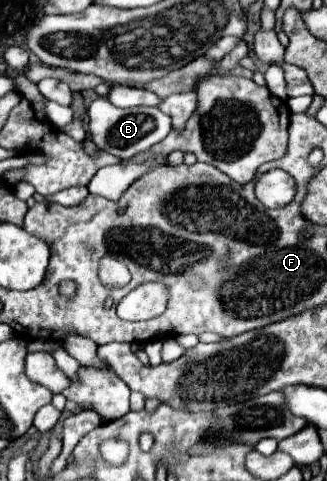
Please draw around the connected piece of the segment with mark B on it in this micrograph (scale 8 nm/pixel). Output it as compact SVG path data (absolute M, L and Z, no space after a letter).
M105 97L95 99L89 109L89 133L93 143L101 149L107 151L119 159L131 159L133 155L147 151L155 143L163 141L167 133L171 131L171 119L161 113L157 107L131 107L131 109L119 109L111 105Z

